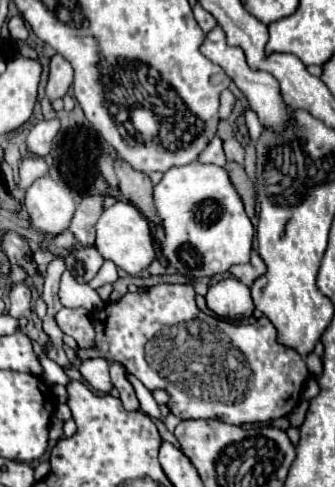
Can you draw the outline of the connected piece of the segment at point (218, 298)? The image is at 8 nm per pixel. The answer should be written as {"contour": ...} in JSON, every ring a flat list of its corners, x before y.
{"contour":[[225,278,211,286,205,300,211,312,227,320,249,318,255,310,249,288,235,278]]}

